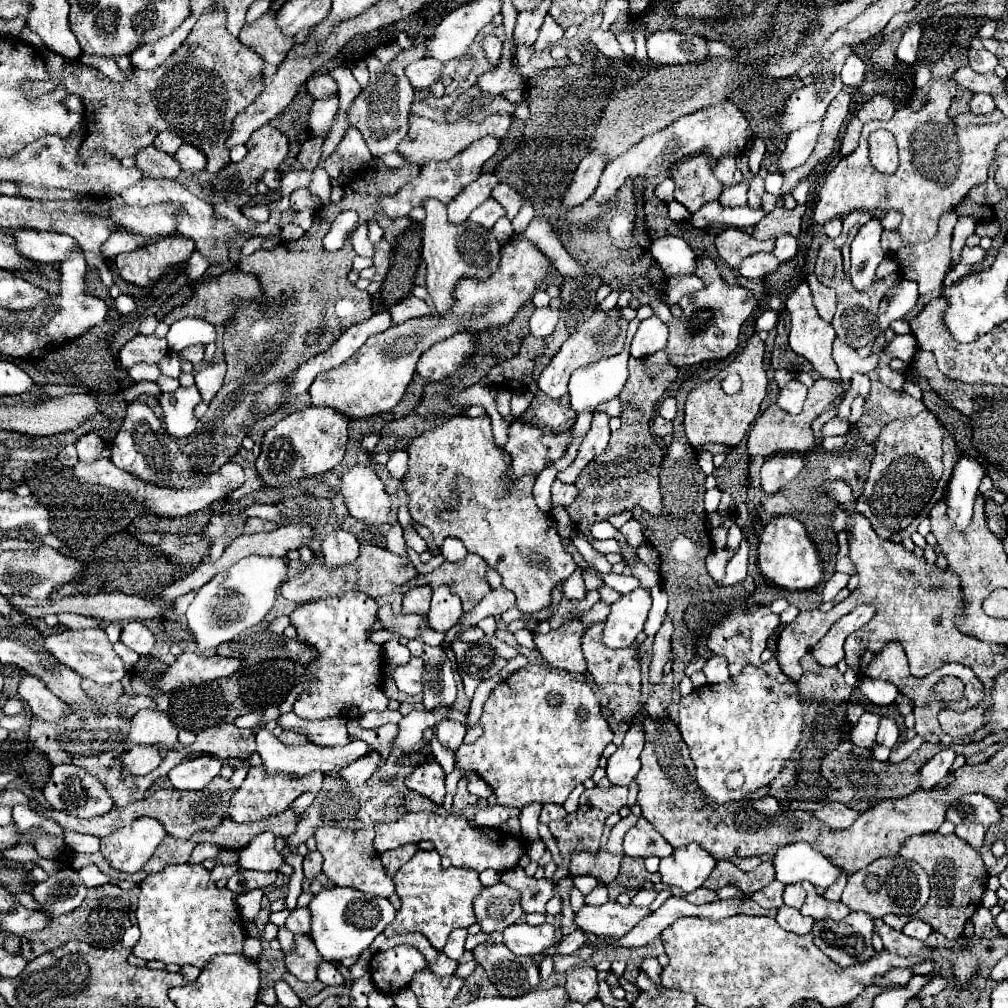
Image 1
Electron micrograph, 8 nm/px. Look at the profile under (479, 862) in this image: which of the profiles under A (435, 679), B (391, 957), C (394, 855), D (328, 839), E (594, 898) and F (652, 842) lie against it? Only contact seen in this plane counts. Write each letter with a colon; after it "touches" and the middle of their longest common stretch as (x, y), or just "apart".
A: apart
B: apart
C: touches (398, 846)
D: touches (373, 841)
E: apart
F: apart

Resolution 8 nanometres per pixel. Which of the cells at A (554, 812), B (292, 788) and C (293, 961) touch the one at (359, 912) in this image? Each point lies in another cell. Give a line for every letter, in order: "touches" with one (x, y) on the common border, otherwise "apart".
A: apart
B: apart
C: touches (316, 947)

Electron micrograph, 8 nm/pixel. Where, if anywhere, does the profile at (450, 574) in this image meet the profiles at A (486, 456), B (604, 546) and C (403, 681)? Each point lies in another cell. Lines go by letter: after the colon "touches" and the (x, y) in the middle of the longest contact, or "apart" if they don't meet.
A: touches (480, 557)
B: apart
C: apart

